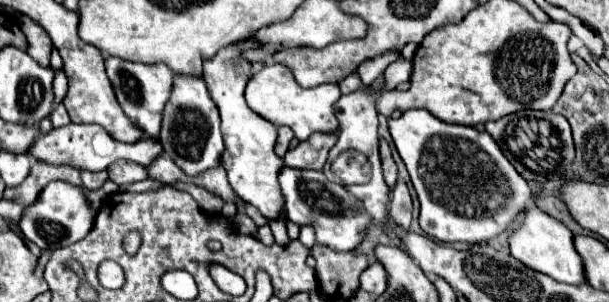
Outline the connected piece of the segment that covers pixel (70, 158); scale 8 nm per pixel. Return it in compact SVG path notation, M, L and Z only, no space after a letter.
M70 123L66 127L60 129L52 129L50 133L42 135L34 147L30 149L30 155L34 159L42 159L50 165L70 165L78 171L102 171L108 169L114 161L118 159L126 159L126 161L134 161L142 167L148 167L150 161L154 161L154 157L162 155L162 145L158 139L146 137L140 139L138 143L122 143L122 141L114 141L100 125L76 125Z

